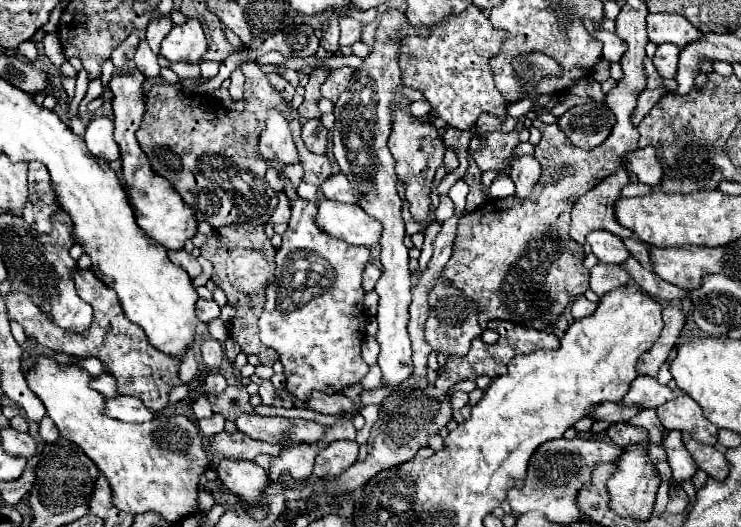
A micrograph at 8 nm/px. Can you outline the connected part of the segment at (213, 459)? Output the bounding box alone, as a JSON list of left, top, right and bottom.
[209,432,283,466]

